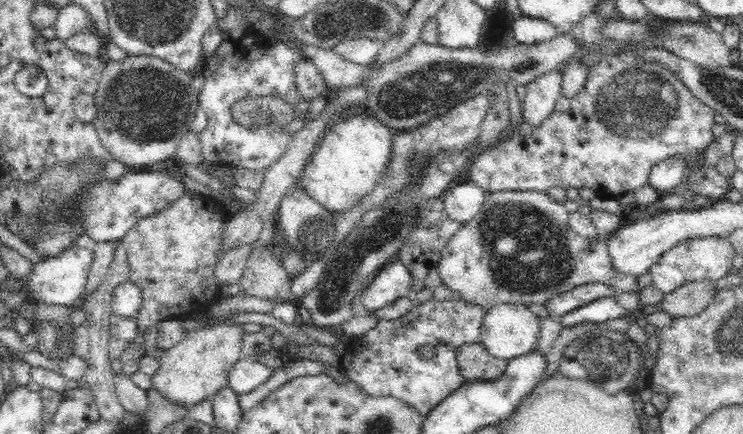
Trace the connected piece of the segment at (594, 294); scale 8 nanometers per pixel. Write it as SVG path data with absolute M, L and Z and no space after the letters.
M598 282L582 284L582 286L576 286L568 292L562 292L560 296L550 299L550 302L544 304L544 307L548 309L550 317L560 319L564 314L586 306L596 299L615 297L615 295L612 288Z

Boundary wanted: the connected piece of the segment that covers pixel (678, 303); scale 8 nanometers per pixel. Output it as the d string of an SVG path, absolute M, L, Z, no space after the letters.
M714 281L690 282L676 291L665 294L656 308L672 318L697 316L712 303L716 292L718 291Z

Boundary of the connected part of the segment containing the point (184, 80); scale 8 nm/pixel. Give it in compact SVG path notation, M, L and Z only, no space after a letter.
M128 55L120 62L102 57L103 68L96 79L98 87L94 94L97 108L92 125L98 133L100 143L112 155L112 158L125 164L128 168L152 165L155 162L171 162L175 158L178 143L190 131L198 108L198 93L192 86L192 73L186 73L173 67L165 60L155 56Z

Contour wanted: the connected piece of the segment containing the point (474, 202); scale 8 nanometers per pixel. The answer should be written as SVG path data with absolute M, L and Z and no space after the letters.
M472 181L448 189L441 197L448 216L461 224L472 220L482 210L485 198L485 190Z

